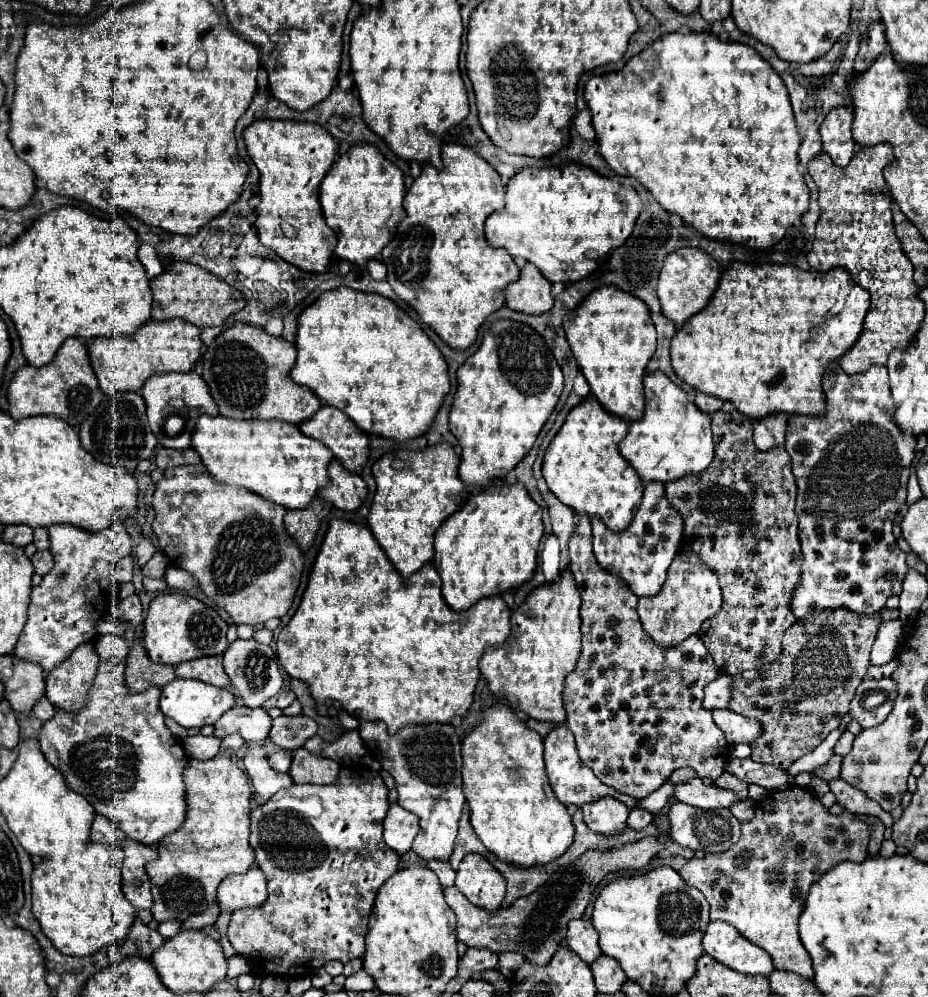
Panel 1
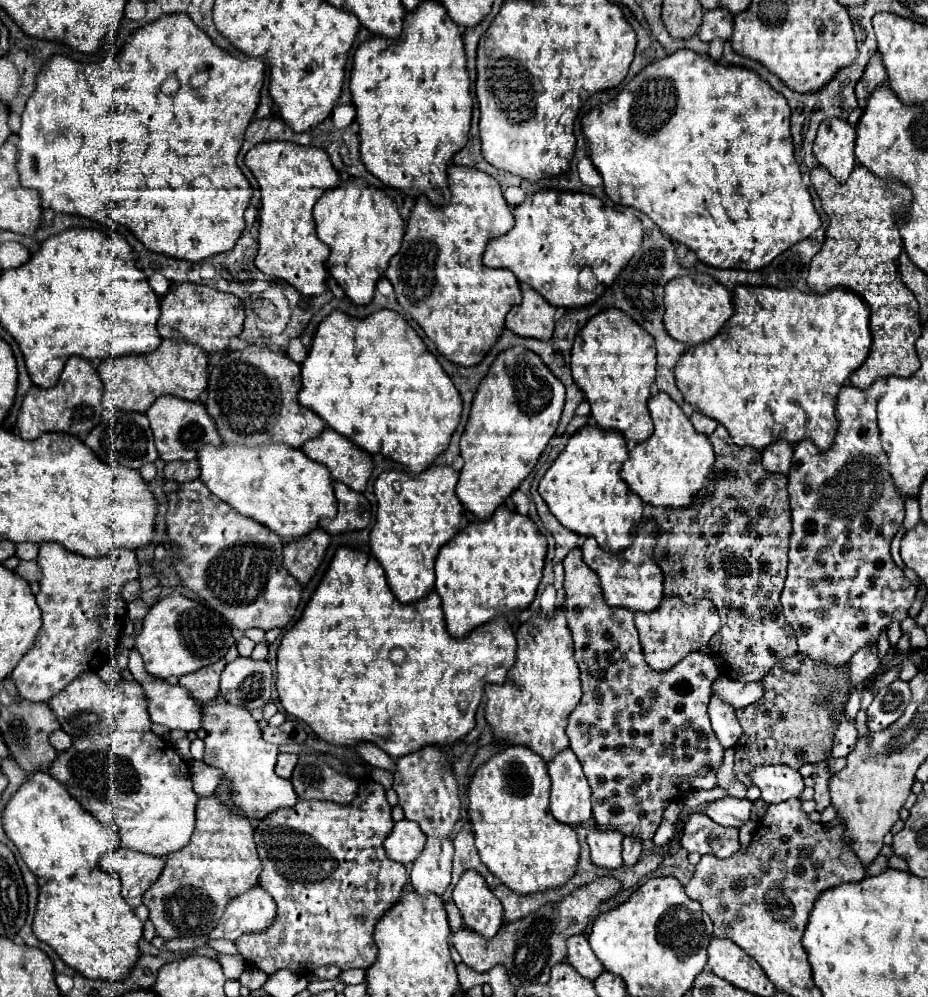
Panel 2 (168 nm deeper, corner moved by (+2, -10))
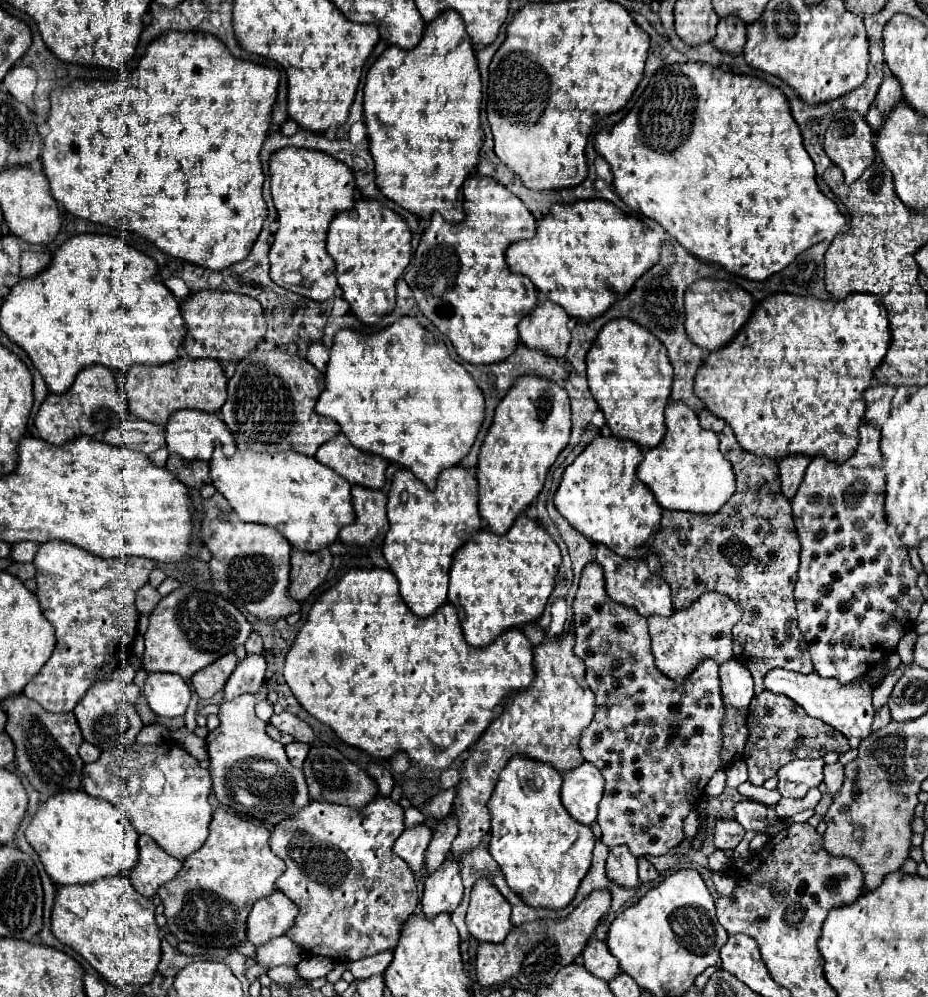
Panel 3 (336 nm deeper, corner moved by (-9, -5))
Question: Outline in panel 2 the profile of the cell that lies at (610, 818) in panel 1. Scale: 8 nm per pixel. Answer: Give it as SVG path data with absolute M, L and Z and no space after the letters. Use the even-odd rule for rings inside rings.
M594 828L592 832L588 832L588 846L590 846L590 856L592 862L600 868L620 868L622 866L622 834L618 830L606 830L600 832L598 828Z

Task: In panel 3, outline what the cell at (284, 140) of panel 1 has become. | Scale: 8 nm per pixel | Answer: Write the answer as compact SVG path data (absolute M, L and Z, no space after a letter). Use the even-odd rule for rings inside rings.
M281 149L269 159L271 195L279 217L279 229L269 251L271 279L303 297L327 301L335 297L337 277L335 261L325 249L327 227L337 211L353 207L355 179L353 171L339 159L307 149Z

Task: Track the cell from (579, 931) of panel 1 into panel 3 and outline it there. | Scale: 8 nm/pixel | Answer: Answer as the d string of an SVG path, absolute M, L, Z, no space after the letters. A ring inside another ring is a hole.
M589 939L589 943L585 945L583 965L589 973L593 973L603 981L609 981L611 977L615 977L615 973L619 973L617 959L611 955L605 941L599 941L599 939Z

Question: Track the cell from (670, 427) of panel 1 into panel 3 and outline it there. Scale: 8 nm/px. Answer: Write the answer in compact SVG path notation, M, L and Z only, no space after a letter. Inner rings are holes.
M669 401L665 407L665 425L667 433L657 447L651 447L645 453L643 463L637 467L637 477L653 491L657 503L663 509L691 511L691 513L715 513L719 511L729 497L735 493L735 473L731 463L719 451L717 433L707 431L699 425L697 415L683 401Z

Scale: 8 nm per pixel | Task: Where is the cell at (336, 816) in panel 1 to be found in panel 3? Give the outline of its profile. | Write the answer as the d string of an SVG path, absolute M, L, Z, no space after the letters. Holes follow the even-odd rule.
M381 795L371 799L371 803L363 809L311 801L299 813L277 823L269 845L271 851L287 865L285 873L277 879L277 889L299 907L299 915L285 935L305 953L341 957L339 961L343 963L395 949L401 923L413 915L417 907L415 875L411 867L393 853L393 843L403 829L403 807L391 801L391 797Z

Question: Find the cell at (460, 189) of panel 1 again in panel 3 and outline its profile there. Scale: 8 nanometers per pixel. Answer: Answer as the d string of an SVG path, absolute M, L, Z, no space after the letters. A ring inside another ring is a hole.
M479 173L465 179L467 209L461 223L445 221L439 213L433 213L429 227L423 231L421 241L411 255L411 263L403 275L413 291L421 313L453 343L457 355L467 363L499 363L511 355L515 343L519 343L517 323L537 305L535 285L519 273L513 273L505 263L505 249L509 243L531 239L535 235L537 223L531 211L515 197L505 185L497 183L493 177L483 177Z

